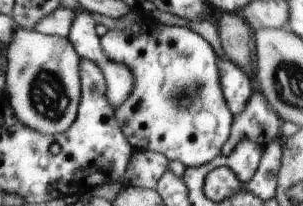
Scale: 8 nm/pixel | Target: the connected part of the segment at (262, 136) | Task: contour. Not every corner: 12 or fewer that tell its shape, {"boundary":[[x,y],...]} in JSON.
{"boundary":[[259,89],[243,112],[232,117],[221,149],[238,141],[267,145],[280,137],[278,115]]}

